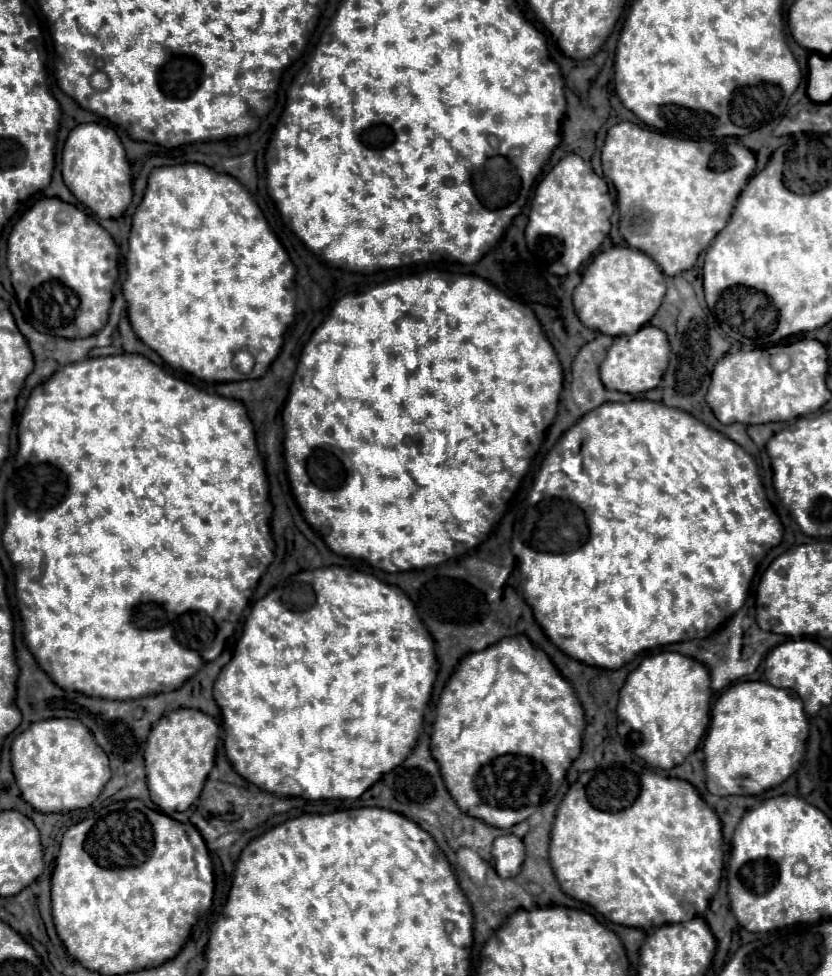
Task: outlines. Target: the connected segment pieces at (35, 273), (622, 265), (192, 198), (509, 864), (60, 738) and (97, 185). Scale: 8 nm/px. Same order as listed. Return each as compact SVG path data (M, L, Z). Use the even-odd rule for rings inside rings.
M41 198L13 226L9 234L7 266L25 320L39 332L61 338L87 338L97 334L109 318L113 284L117 280L117 246L109 232L83 210L59 198Z
M613 246L599 252L583 270L583 280L573 292L573 306L587 328L609 336L623 336L635 334L645 326L661 306L663 296L665 274L647 254L631 246Z
M179 164L179 166L163 166L163 168L155 168L149 176L149 184L147 184L147 192L133 216L133 228L131 228L131 236L129 236L129 250L126 260L127 278L123 282L123 296L127 300L127 312L129 312L129 320L135 334L149 346L153 348L169 366L173 368L183 368L185 372L193 374L195 378L203 380L203 382L237 382L237 380L245 380L245 378L261 378L269 364L277 358L281 344L283 344L283 334L285 328L293 322L295 316L295 300L297 300L297 292L295 292L295 266L289 260L285 248L279 244L279 240L275 238L275 234L271 232L263 212L259 210L257 202L251 198L251 194L247 192L247 188L237 182L233 176L229 174L219 174L203 164ZM239 350L249 350L255 358L255 368L251 374L241 374L239 370L233 368L233 356Z
M513 834L495 838L493 860L495 860L495 870L501 878L515 878L521 870L523 858L525 858L525 848L523 848L521 838Z
M73 718L33 722L13 740L11 766L23 800L45 814L91 806L111 778L107 754L97 746L83 722Z
M79 124L63 148L63 182L99 218L119 218L131 204L131 172L117 132L103 124Z

